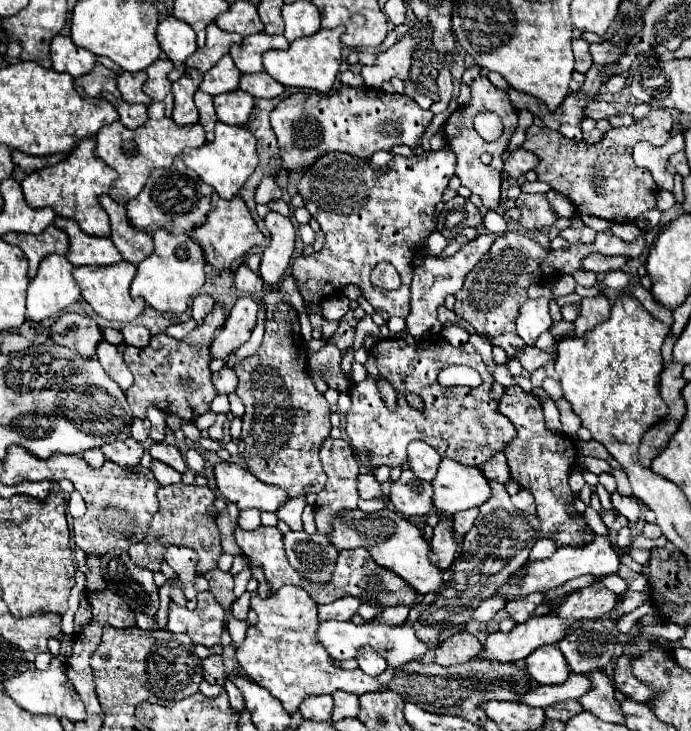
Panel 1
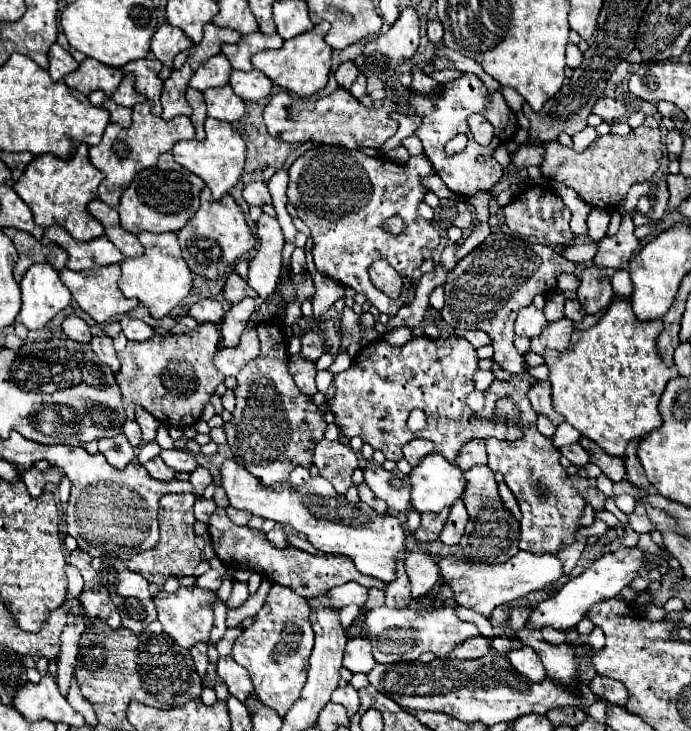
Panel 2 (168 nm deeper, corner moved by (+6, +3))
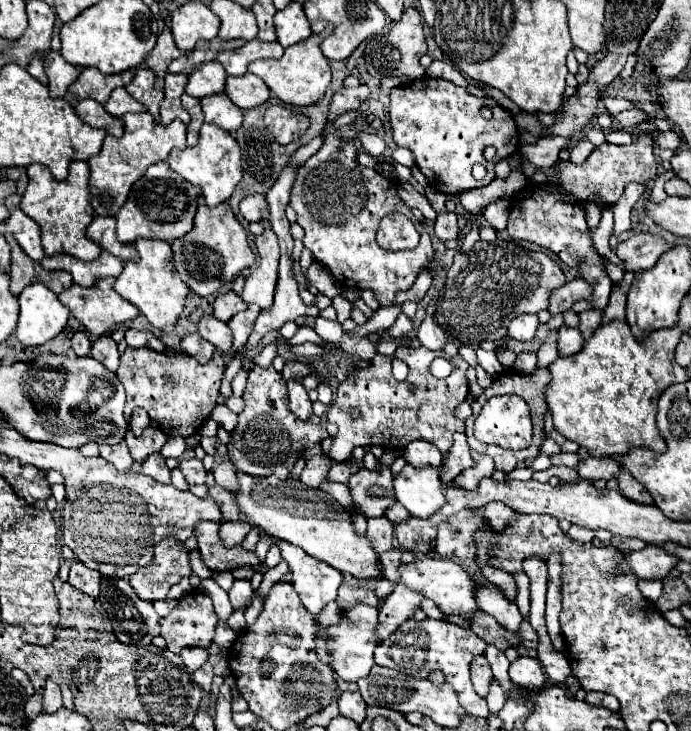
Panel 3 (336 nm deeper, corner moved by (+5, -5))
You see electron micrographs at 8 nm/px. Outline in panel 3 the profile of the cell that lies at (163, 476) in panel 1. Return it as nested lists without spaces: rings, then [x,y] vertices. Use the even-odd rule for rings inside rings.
[[[152,454],[142,462],[142,472],[160,484],[170,484],[170,468],[160,454]]]

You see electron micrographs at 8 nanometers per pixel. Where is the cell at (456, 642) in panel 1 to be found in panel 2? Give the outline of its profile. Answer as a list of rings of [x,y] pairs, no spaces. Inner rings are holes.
[[[475,636],[465,640],[465,644],[461,644],[461,648],[455,648],[453,654],[449,658],[459,658],[459,660],[475,660],[481,658],[489,652],[489,642],[483,636]]]

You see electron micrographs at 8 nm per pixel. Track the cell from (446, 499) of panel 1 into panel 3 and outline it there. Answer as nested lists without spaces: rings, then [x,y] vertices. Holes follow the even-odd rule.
[[[406,464],[394,480],[394,494],[396,500],[418,518],[430,518],[446,504],[440,470],[430,466],[414,468]]]

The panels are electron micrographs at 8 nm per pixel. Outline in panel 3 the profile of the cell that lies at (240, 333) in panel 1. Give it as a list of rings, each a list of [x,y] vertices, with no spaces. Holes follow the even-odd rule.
[[[248,304],[246,310],[238,312],[232,320],[228,320],[228,326],[230,326],[232,336],[234,336],[234,342],[232,342],[234,352],[238,352],[238,348],[242,348],[242,344],[246,344],[246,336],[250,336],[252,324],[258,318],[258,314],[260,314],[258,304]]]

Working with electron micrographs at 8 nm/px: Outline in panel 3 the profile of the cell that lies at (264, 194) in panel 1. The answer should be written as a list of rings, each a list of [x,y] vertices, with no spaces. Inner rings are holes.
[[[254,194],[254,196],[246,196],[240,202],[240,212],[248,222],[260,222],[264,218],[268,218],[268,208],[266,208],[266,198],[262,194]]]

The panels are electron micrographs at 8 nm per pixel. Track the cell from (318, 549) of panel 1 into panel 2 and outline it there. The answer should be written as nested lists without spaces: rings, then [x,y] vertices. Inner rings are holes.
[[[275,526],[269,534],[267,534],[267,540],[275,546],[275,548],[287,548],[287,534],[281,526]]]

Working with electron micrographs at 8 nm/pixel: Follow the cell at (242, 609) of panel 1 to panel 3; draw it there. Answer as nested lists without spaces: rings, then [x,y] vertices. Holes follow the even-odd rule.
[[[236,580],[228,594],[230,594],[230,602],[232,602],[234,610],[244,608],[254,598],[254,590],[250,588],[250,580]]]

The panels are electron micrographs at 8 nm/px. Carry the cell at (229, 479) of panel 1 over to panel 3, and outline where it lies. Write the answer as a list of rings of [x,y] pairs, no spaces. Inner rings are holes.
[[[236,472],[236,476],[240,488],[234,492],[234,500],[240,514],[244,514],[252,526],[278,540],[292,542],[316,560],[322,560],[340,572],[350,572],[354,578],[378,578],[380,566],[374,546],[366,536],[354,532],[354,514],[322,488],[310,488],[294,478],[278,480],[268,476],[266,480],[258,480],[244,472]]]

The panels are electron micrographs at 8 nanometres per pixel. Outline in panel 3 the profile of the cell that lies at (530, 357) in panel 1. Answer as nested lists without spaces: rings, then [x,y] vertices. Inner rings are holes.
[[[562,325],[558,329],[557,344],[560,355],[570,356],[570,354],[576,354],[584,346],[584,338],[578,332],[578,328],[568,328]]]

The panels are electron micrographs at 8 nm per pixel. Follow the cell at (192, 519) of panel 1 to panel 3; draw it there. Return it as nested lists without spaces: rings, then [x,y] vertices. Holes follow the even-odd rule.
[[[174,536],[164,538],[154,548],[154,562],[130,576],[130,584],[142,600],[164,600],[168,590],[182,578],[190,578],[192,566],[188,548]]]

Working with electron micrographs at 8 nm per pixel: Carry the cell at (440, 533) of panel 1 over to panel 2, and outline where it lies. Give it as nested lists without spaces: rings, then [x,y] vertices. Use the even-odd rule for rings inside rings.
[[[417,550],[409,552],[405,558],[405,570],[411,584],[411,598],[415,600],[425,596],[439,578],[439,570],[433,558],[435,556],[431,556],[429,552],[417,552]]]

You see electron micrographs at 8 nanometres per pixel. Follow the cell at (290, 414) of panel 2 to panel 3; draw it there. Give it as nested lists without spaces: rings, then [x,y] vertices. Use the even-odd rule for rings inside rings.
[[[272,366],[254,368],[248,372],[248,384],[244,390],[244,410],[238,414],[238,426],[230,434],[230,462],[236,470],[250,476],[276,476],[286,480],[296,460],[302,458],[310,448],[328,438],[326,428],[316,422],[300,420],[290,412],[286,380]]]

